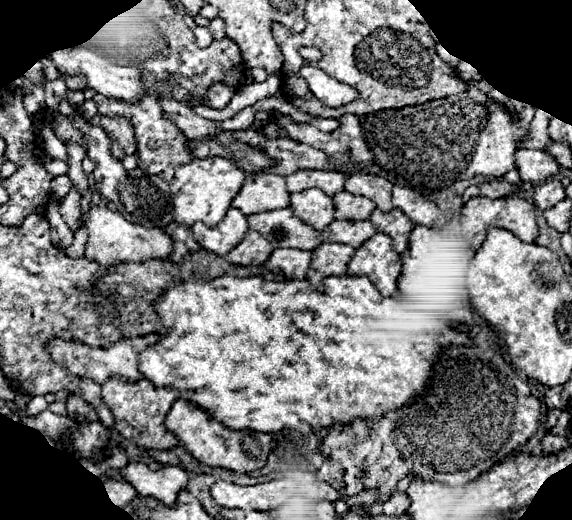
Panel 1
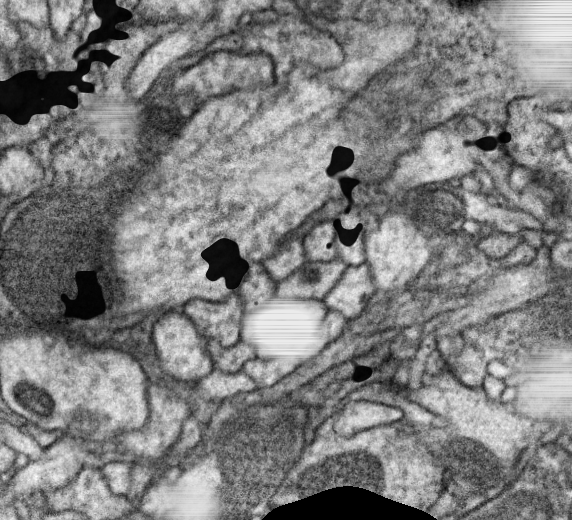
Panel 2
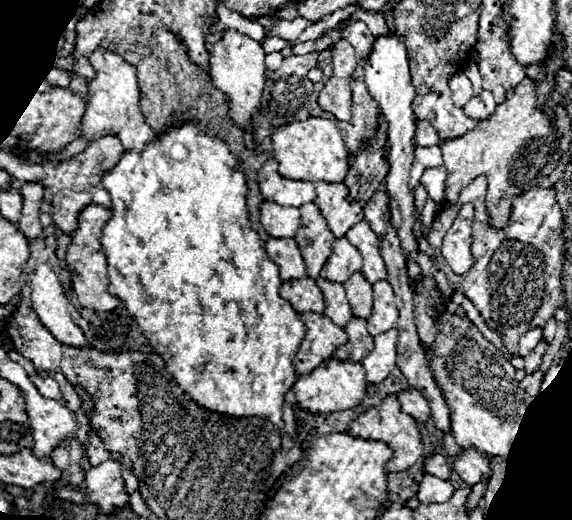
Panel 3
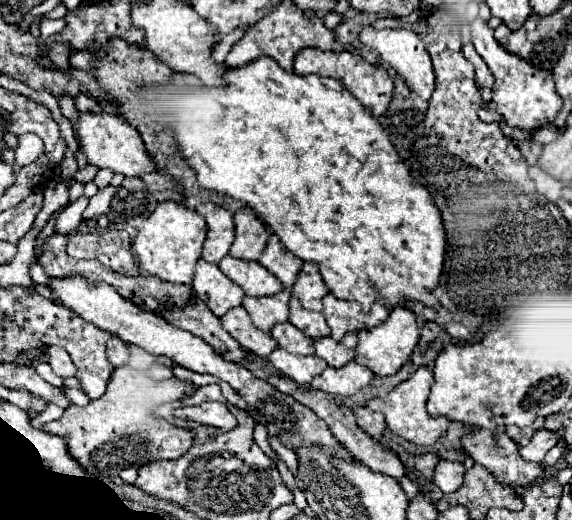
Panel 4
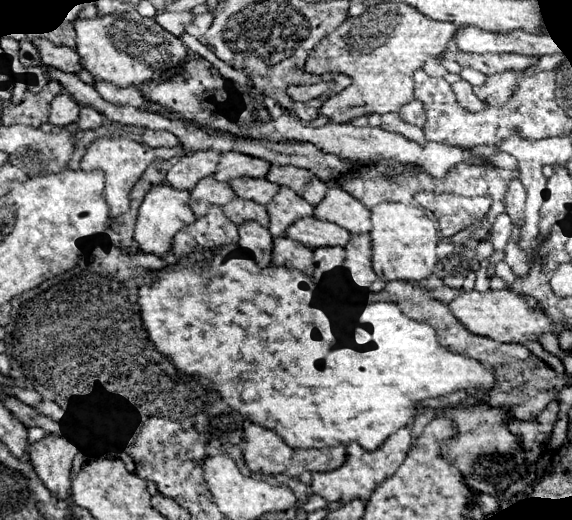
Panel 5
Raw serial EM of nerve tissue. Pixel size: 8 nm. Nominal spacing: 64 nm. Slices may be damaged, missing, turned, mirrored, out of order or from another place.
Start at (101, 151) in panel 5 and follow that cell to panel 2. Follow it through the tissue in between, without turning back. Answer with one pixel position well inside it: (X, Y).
(162, 430)

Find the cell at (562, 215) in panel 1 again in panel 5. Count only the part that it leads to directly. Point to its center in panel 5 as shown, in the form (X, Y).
(64, 110)

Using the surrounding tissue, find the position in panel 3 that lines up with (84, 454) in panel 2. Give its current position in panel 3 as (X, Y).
(400, 516)

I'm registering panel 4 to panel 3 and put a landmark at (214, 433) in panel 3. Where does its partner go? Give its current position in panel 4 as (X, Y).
(472, 250)

